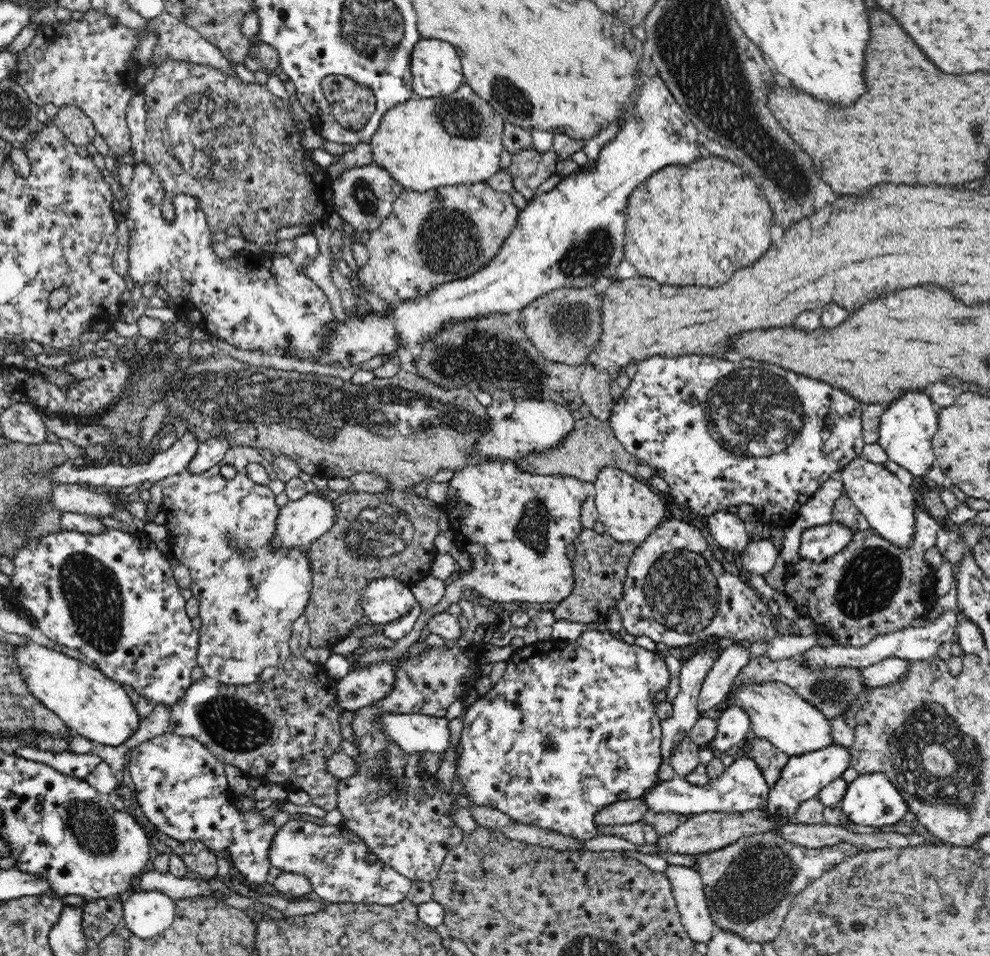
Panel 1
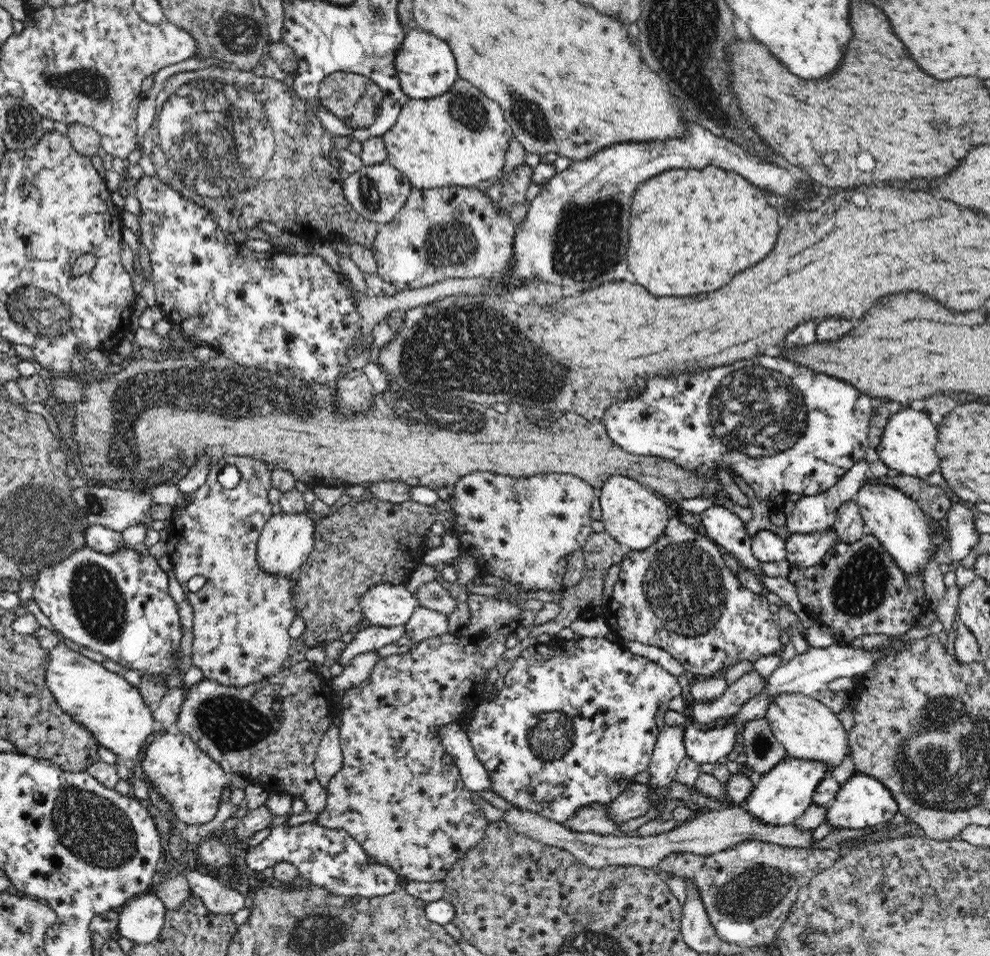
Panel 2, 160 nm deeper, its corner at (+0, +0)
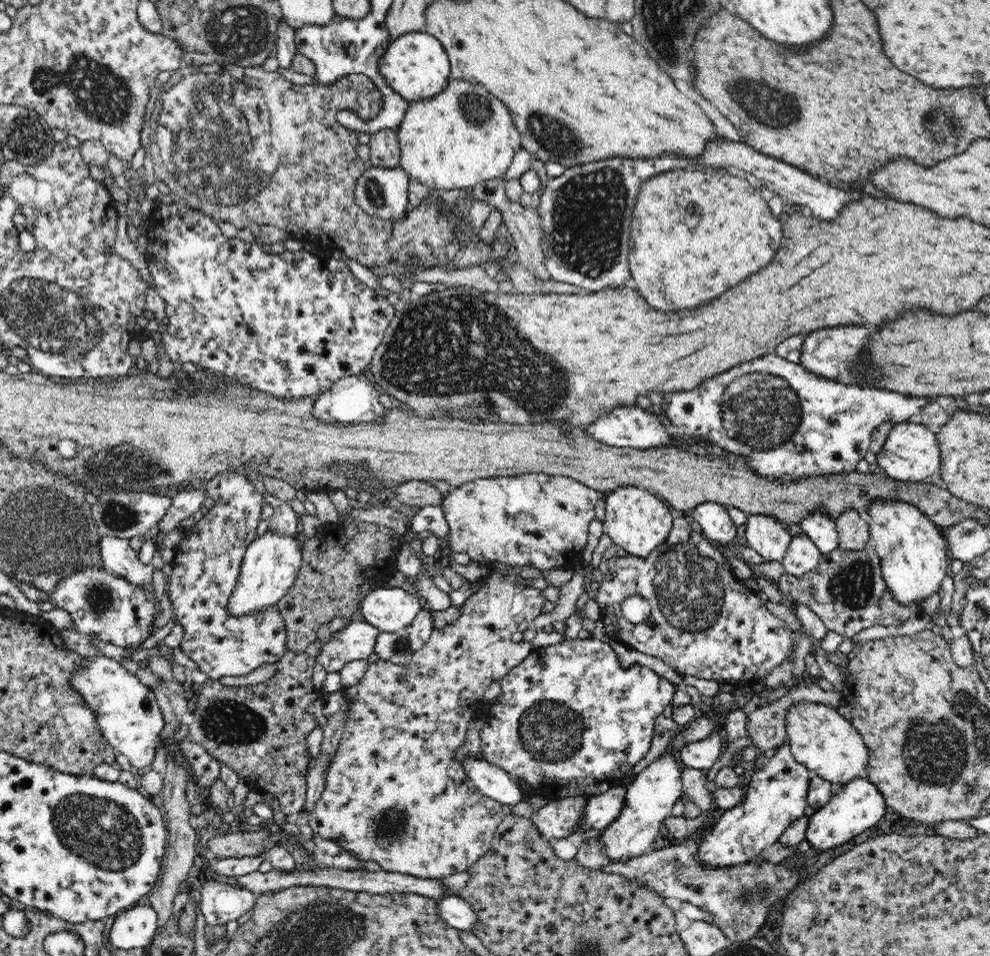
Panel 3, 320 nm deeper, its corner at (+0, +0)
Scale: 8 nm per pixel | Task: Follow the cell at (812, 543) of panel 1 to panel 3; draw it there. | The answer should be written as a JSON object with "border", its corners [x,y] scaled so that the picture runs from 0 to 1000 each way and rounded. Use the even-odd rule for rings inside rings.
{"border":[[[810,558],[801,562],[789,589],[794,600],[810,605],[812,600],[818,599],[818,596],[824,594],[829,582],[820,564]]]}

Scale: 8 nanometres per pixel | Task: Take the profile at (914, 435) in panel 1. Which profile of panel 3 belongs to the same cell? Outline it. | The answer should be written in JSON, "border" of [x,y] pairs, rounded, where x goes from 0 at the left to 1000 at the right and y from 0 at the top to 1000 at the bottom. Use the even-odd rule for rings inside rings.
{"border":[[[913,440],[903,444],[891,471],[886,475],[886,485],[891,496],[905,503],[938,504],[942,496],[947,496],[951,485],[951,473],[945,453],[939,451],[931,442]]]}

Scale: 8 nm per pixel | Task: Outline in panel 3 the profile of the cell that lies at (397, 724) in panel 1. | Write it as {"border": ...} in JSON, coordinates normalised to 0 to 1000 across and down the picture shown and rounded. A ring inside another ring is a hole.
{"border":[[[477,790],[470,795],[469,801],[482,828],[493,836],[518,844],[529,835],[530,824],[526,818],[508,803]]]}

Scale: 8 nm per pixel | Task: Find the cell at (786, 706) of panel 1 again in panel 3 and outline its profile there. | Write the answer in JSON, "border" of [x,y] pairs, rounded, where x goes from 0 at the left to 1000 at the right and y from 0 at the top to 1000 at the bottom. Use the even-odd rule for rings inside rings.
{"border":[[[808,735],[802,738],[795,747],[794,766],[800,789],[804,797],[811,799],[817,808],[822,808],[828,814],[835,816],[841,822],[854,821],[864,814],[876,812],[876,799],[878,796],[878,781],[875,780],[872,770],[867,763],[846,746],[844,741],[830,735]]]}

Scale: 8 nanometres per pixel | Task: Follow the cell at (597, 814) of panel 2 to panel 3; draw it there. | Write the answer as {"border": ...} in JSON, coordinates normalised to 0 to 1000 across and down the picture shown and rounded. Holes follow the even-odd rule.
{"border":[[[590,833],[557,834],[552,842],[539,849],[536,848],[534,856],[549,880],[559,880],[575,876],[583,868],[590,843]]]}

